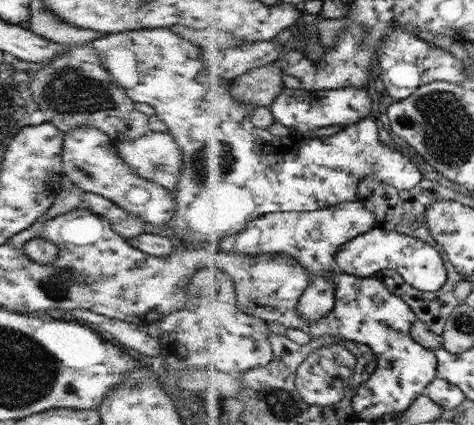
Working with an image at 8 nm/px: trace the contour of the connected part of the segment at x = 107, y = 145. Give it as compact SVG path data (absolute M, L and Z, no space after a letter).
M79 126L64 131L62 146L64 175L86 192L100 194L128 210L144 223L161 227L168 224L176 209L174 193L136 174L118 157L118 149L110 137L97 128Z

